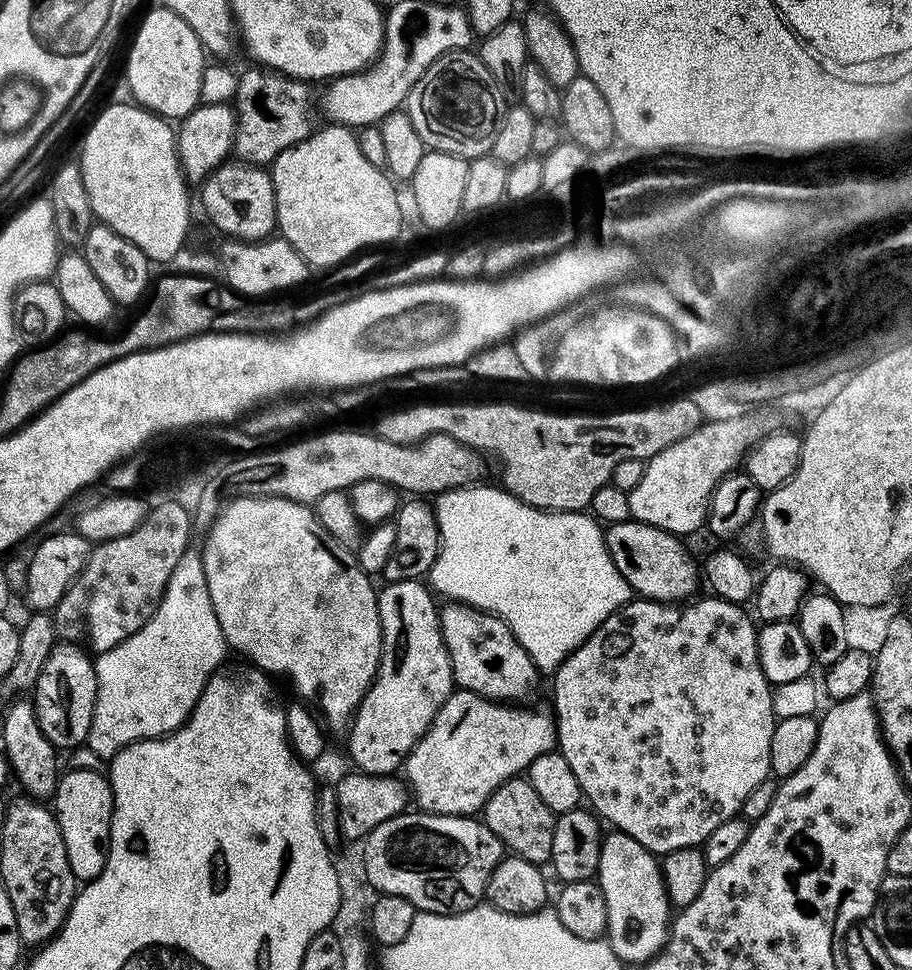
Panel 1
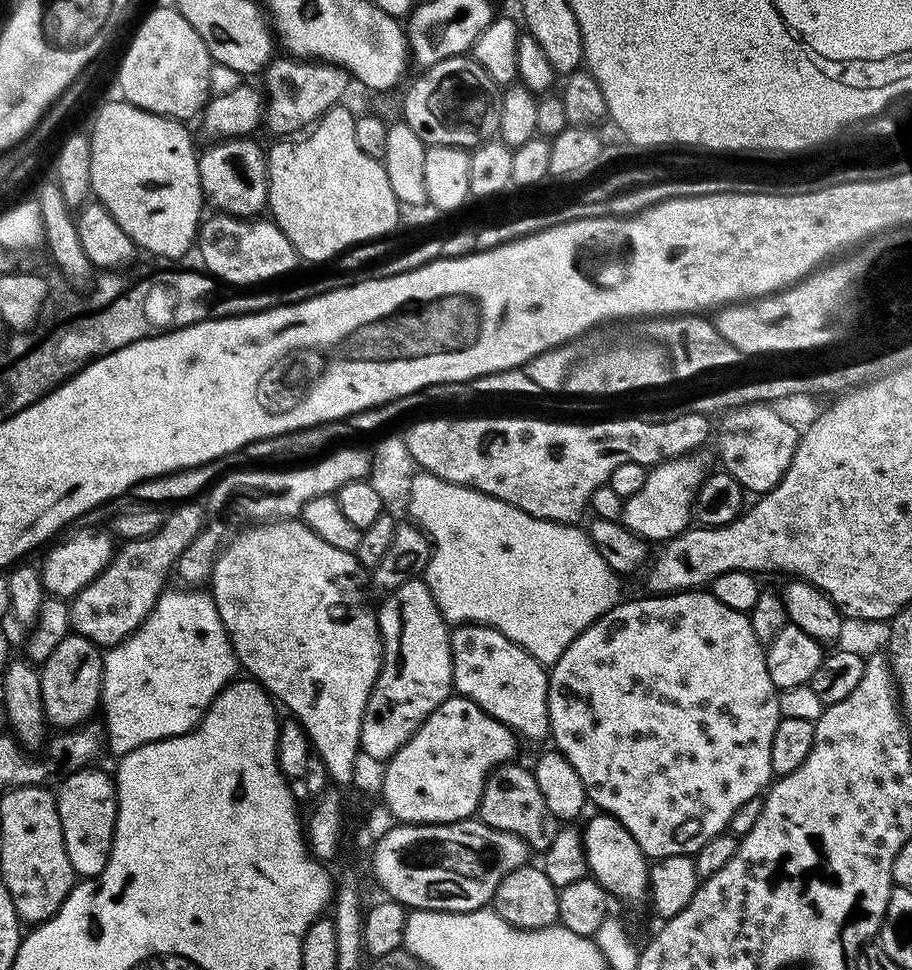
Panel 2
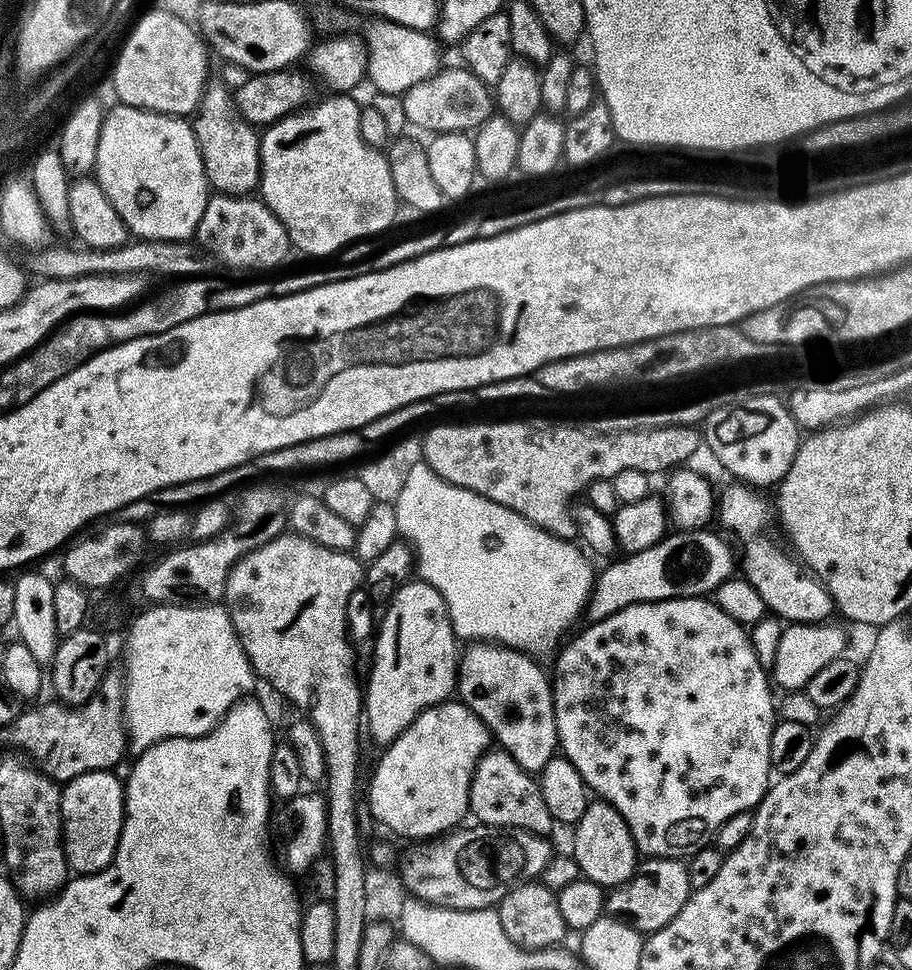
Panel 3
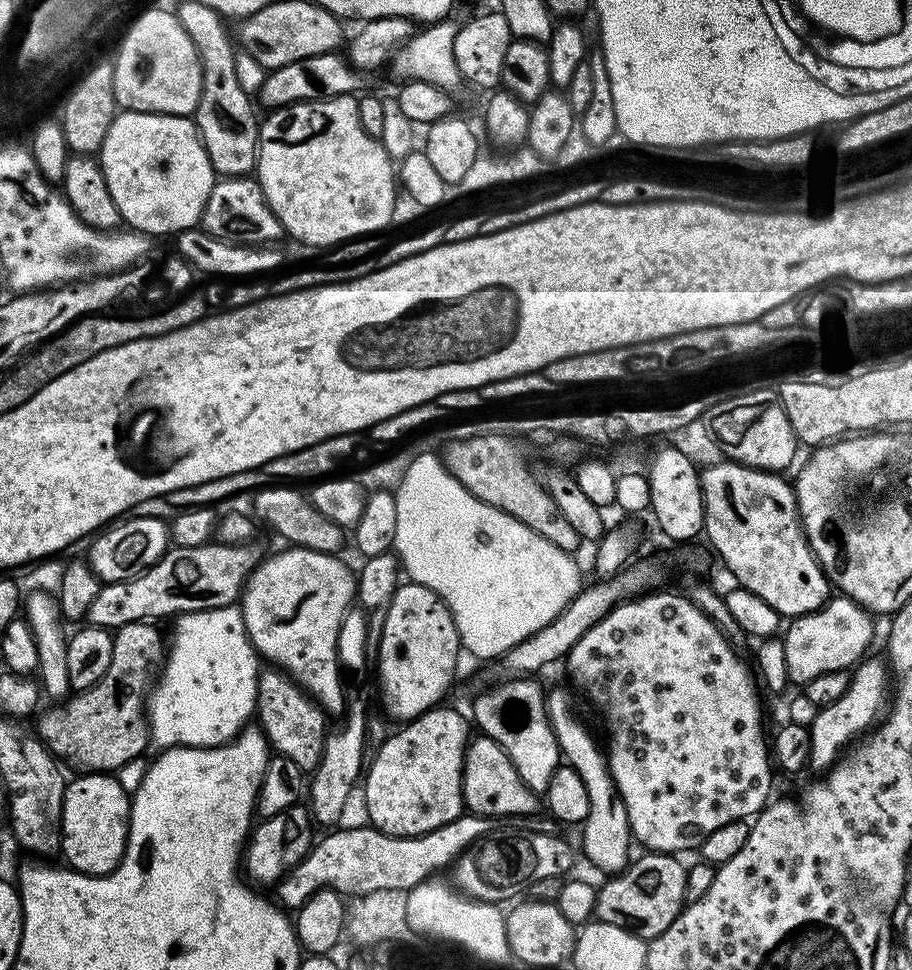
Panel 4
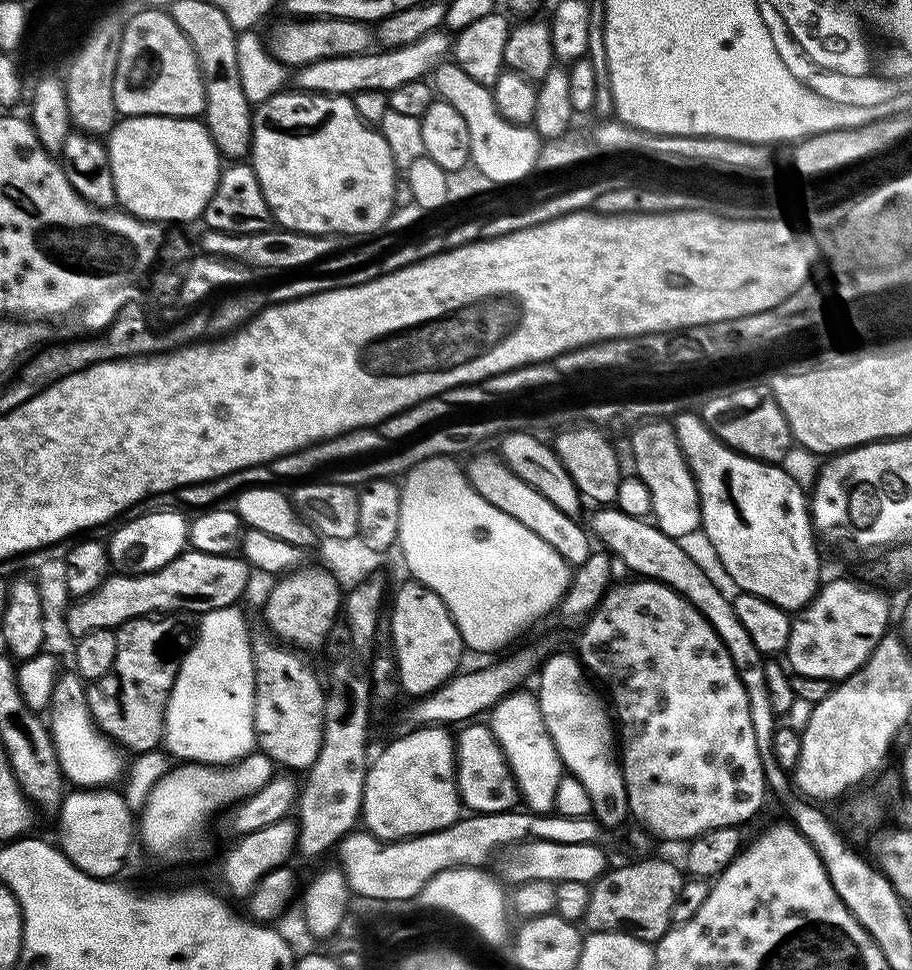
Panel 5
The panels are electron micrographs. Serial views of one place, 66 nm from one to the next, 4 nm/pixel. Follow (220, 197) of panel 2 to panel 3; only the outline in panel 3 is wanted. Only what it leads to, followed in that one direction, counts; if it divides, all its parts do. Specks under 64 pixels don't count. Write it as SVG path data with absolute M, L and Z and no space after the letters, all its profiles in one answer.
M209 83L191 121L209 189L225 196L246 196L260 186L261 133L244 119L236 107L236 97L224 84Z

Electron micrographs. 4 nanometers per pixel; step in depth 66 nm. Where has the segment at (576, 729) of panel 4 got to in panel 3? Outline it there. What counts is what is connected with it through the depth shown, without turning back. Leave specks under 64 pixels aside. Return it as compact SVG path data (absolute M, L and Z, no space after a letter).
M593 799L586 806L586 814L571 829L570 855L581 873L595 884L615 886L624 884L636 872L638 853L636 843L618 810L606 800Z

